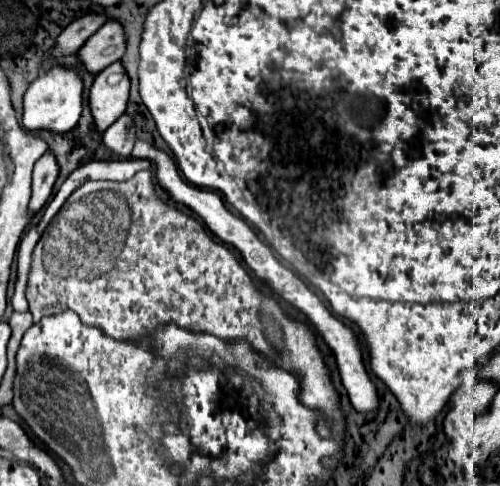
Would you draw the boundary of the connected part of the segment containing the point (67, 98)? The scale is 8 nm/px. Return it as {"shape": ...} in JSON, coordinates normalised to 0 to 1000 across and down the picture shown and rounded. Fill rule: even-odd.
{"shape":[[[122,136],[102,140],[98,148],[78,156],[70,169],[50,189],[46,202],[46,263],[66,272],[66,267],[98,267],[110,276],[130,276],[138,272],[154,247],[162,243],[162,210],[166,210],[166,169],[154,144],[134,144]]]}

